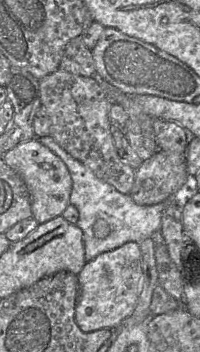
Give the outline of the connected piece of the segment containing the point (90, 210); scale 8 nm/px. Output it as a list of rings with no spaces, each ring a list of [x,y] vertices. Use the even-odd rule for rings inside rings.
[[[41,137],[38,140],[65,164],[70,173],[72,190],[69,201],[79,212],[79,218],[75,224],[83,233],[86,262],[128,242],[140,244],[144,239],[160,233],[164,204],[148,206],[136,204],[130,195],[118,192],[113,186],[99,179],[88,167],[68,154],[52,137]],[[98,219],[105,220],[110,226],[110,233],[104,239],[98,239],[93,232],[93,224]]]

